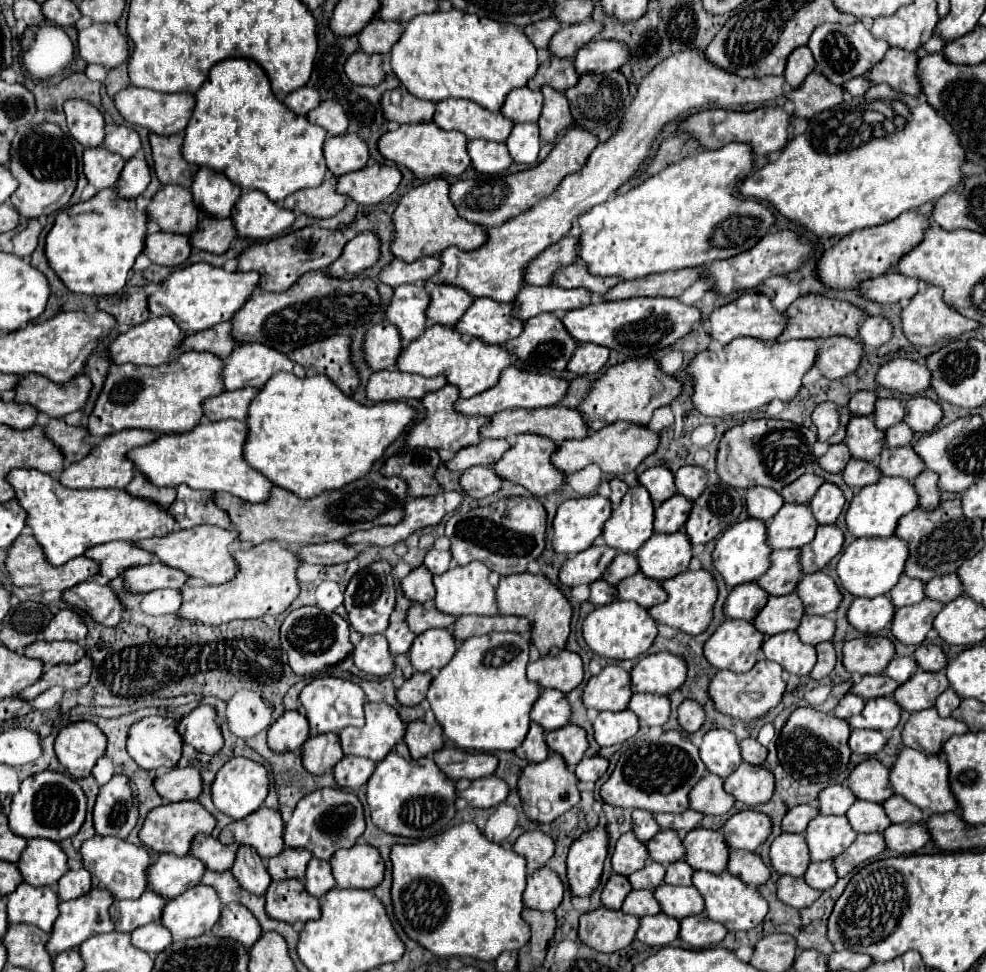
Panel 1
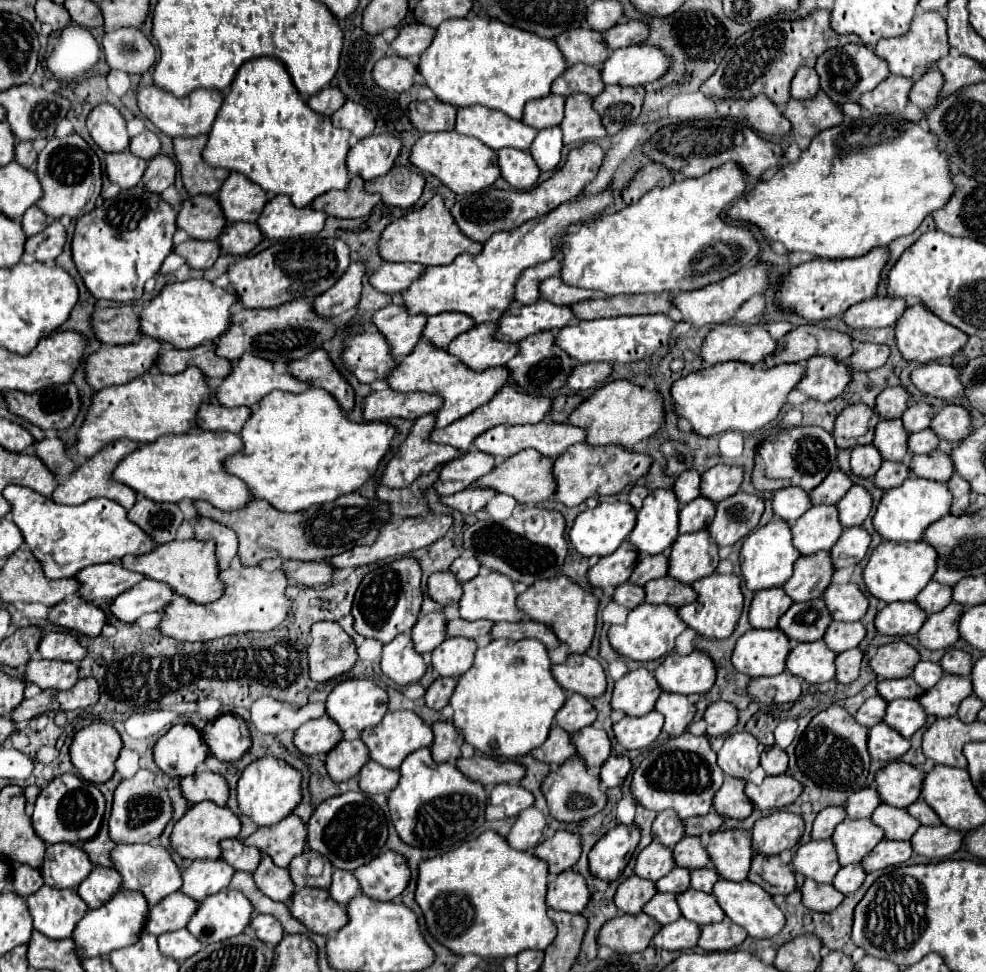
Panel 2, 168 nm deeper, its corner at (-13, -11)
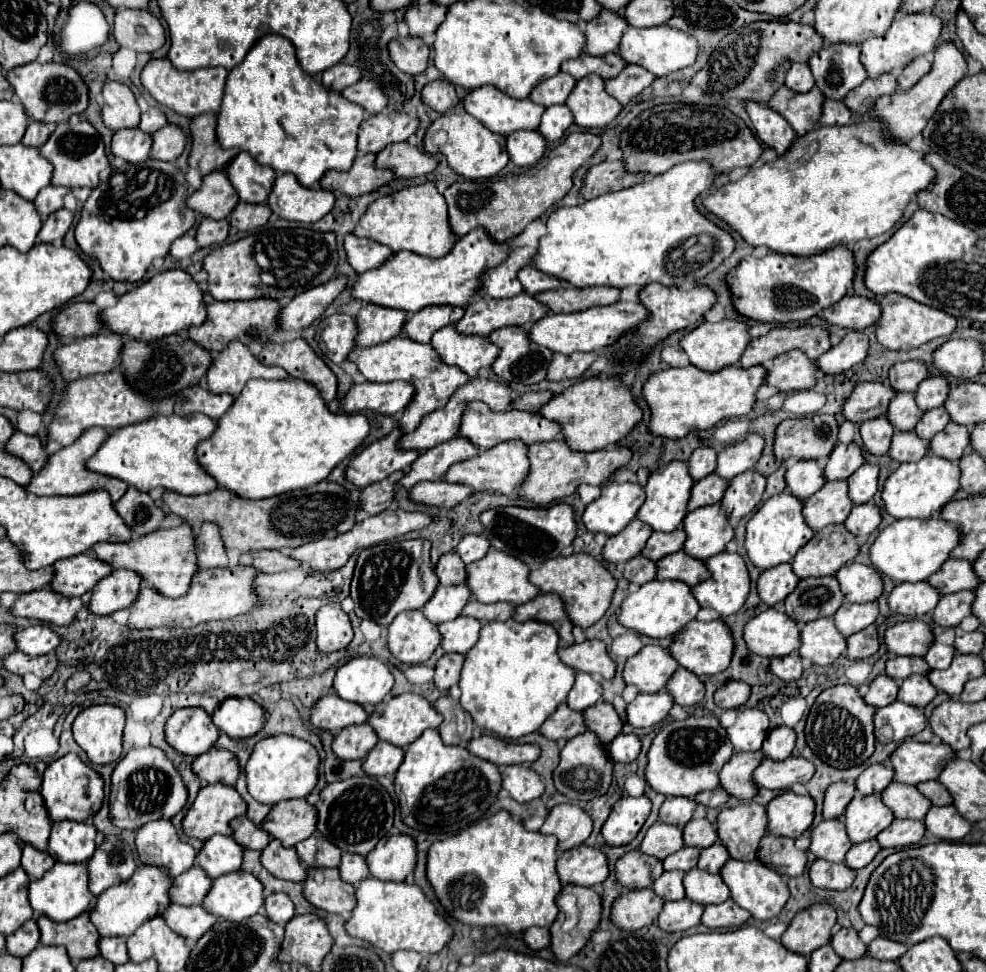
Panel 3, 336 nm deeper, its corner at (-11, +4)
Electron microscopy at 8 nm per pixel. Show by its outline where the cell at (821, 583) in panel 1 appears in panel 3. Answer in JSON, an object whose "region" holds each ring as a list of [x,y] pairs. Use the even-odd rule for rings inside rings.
{"region":[[[848,562],[838,570],[836,578],[846,596],[846,602],[860,602],[860,604],[874,602],[882,596],[884,590],[882,576],[872,566],[866,564]]]}

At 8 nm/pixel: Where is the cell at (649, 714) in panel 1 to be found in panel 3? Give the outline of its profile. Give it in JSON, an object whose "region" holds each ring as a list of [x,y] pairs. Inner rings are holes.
{"region":[[[682,666],[672,674],[666,688],[668,688],[668,692],[672,692],[676,704],[680,704],[680,706],[698,704],[704,698],[704,692],[706,692],[702,680],[694,672],[690,672]]]}

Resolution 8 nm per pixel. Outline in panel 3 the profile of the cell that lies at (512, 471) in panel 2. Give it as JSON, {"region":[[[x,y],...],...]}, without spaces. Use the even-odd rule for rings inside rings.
{"region":[[[508,440],[500,442],[494,448],[482,450],[476,458],[456,462],[448,468],[444,480],[454,482],[454,484],[466,484],[476,492],[494,492],[494,494],[512,494],[522,480],[526,480],[526,468],[530,462],[526,462],[526,444],[520,440]]]}

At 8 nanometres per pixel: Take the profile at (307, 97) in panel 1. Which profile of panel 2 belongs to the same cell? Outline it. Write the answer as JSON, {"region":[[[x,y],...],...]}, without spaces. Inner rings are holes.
{"region":[[[326,87],[324,91],[312,95],[308,99],[308,107],[314,111],[314,113],[320,113],[320,115],[332,115],[338,107],[342,107],[344,103],[344,95],[340,95],[340,91],[332,89],[332,87]]]}

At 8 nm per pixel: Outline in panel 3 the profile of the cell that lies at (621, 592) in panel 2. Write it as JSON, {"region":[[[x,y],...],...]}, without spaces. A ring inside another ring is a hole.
{"region":[[[638,554],[626,562],[624,576],[634,584],[646,584],[646,582],[656,578],[656,562]]]}

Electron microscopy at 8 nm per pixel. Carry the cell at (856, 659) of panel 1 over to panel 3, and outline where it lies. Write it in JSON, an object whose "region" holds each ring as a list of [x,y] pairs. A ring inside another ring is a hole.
{"region":[[[904,620],[886,630],[884,642],[892,656],[924,656],[934,642],[934,634],[922,620]]]}

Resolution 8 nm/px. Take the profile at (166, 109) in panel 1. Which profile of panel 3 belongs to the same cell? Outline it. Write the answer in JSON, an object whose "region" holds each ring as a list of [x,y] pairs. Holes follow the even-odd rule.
{"region":[[[152,58],[144,66],[140,78],[142,78],[142,86],[160,104],[176,110],[178,114],[194,118],[194,116],[200,116],[204,112],[218,112],[220,110],[226,76],[228,76],[228,70],[222,68],[222,66],[202,68],[202,70],[192,70],[192,72],[182,72],[182,70],[174,68],[168,58]]]}

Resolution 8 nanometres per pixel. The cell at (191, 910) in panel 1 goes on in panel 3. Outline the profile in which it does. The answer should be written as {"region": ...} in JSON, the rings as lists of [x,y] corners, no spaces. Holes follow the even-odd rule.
{"region":[[[232,872],[214,880],[202,906],[222,920],[246,920],[264,904],[262,882],[250,872]]]}

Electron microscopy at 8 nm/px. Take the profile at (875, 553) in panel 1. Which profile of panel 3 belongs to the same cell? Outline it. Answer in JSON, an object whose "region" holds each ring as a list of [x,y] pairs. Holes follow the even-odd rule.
{"region":[[[902,518],[886,526],[870,548],[872,564],[878,572],[894,578],[896,582],[920,582],[932,576],[950,556],[960,542],[960,528],[954,522],[938,518]]]}

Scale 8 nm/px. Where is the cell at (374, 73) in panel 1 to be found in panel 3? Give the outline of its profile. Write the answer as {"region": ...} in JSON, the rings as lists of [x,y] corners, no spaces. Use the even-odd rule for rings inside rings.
{"region":[[[404,36],[402,44],[398,40],[390,42],[390,56],[394,64],[406,74],[422,74],[430,60],[430,46],[422,38]]]}

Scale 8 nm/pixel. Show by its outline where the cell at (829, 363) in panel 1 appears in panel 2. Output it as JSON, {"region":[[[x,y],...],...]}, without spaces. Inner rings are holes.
{"region":[[[816,355],[808,359],[804,379],[796,389],[810,395],[810,399],[832,401],[846,389],[850,381],[852,381],[852,371],[848,359],[836,361],[826,355]]]}

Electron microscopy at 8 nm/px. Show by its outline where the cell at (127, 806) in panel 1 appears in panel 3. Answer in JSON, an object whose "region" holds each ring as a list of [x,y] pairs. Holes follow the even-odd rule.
{"region":[[[156,746],[130,750],[112,772],[110,818],[118,828],[138,830],[150,820],[176,816],[188,800],[188,788],[172,760]]]}

